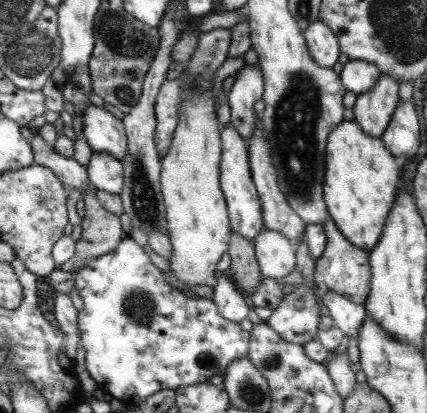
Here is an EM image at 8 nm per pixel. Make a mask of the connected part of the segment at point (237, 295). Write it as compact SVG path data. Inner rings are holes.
M227 273L219 274L215 287L211 300L220 313L231 322L247 325L249 304L241 291L236 288L235 282L228 278Z

